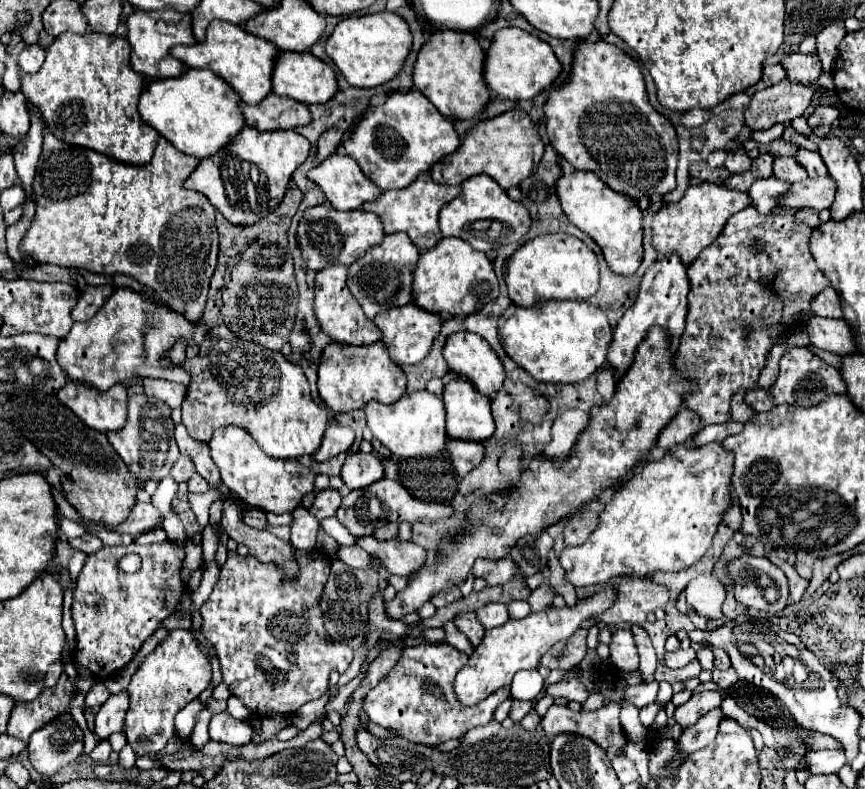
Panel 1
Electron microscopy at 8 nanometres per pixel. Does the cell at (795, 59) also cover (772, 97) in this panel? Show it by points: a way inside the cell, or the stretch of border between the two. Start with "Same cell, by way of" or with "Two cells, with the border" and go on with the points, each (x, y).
Two cells, with the border (787, 78), (799, 84), (811, 84), (812, 81), (818, 79), (818, 77), (821, 75), (821, 72), (823, 71)

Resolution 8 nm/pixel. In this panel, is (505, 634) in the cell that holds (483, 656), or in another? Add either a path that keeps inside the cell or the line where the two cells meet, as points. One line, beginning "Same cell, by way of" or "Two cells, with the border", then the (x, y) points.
Same cell, by way of (494, 647)

